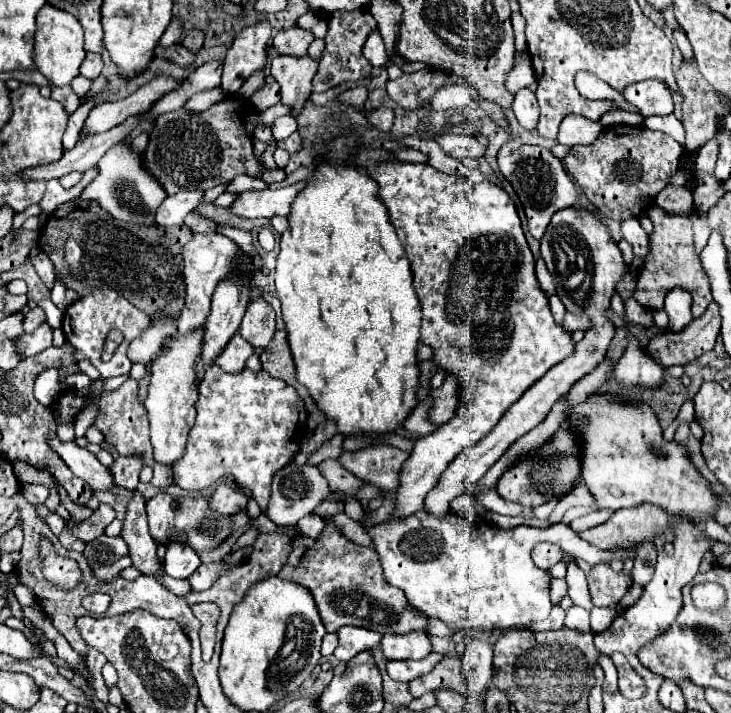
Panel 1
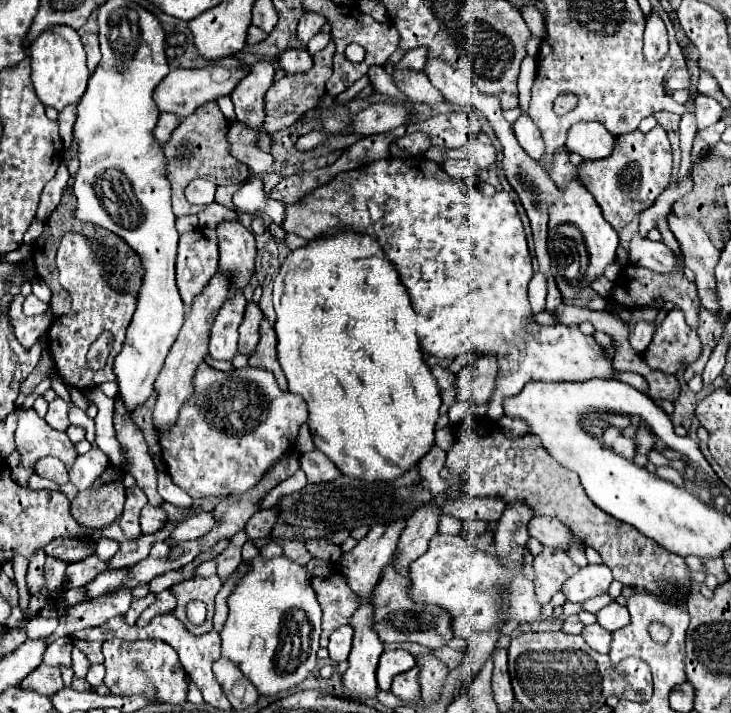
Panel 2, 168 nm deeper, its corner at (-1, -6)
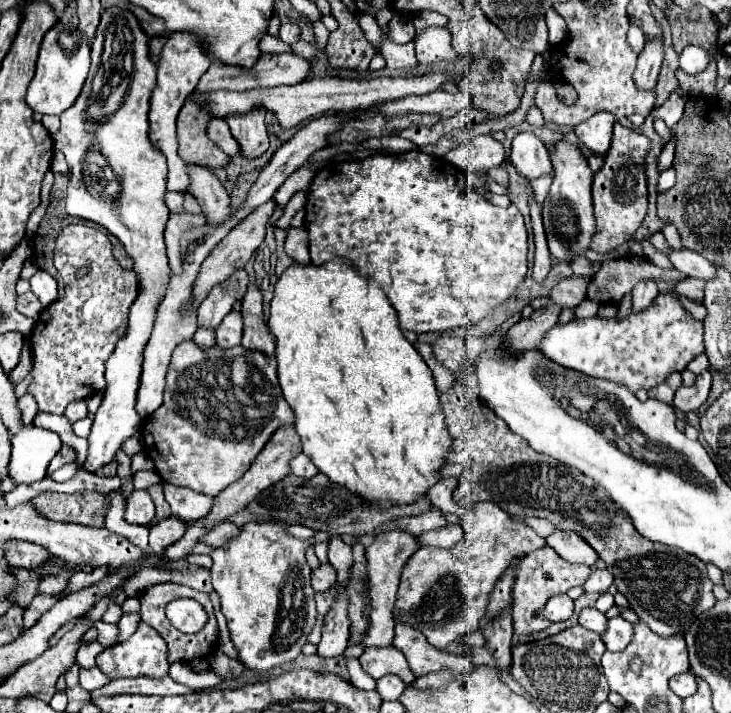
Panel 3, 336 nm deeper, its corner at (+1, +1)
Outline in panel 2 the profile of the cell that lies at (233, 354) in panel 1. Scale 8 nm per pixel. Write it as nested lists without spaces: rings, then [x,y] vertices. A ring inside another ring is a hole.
[[[240,293],[230,297],[222,305],[210,333],[212,359],[232,361],[236,355],[240,355],[240,351],[236,349],[236,343],[238,343],[238,327],[240,327],[240,319],[244,317],[244,309],[246,309],[246,299]]]

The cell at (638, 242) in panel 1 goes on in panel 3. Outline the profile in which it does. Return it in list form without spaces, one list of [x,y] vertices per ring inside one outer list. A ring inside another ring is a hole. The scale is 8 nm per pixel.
[[[670,250],[666,254],[674,268],[686,276],[712,280],[714,278],[714,264],[710,264],[706,258],[702,258],[698,252],[692,250]]]

